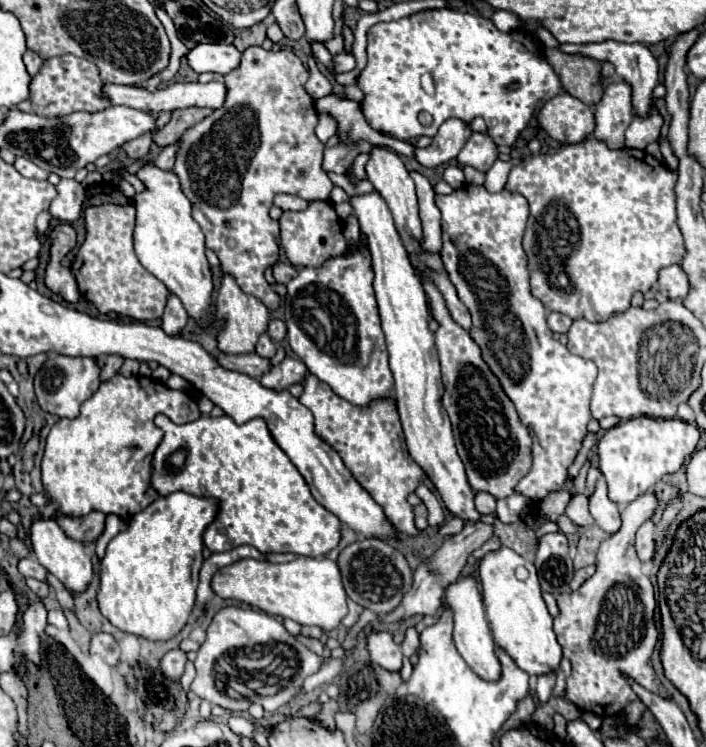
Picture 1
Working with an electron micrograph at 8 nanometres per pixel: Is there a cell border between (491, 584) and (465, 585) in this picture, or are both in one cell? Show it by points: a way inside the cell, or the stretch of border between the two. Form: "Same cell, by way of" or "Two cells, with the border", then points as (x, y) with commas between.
Two cells, with the border (477, 576), (481, 593), (483, 594), (486, 618), (488, 619), (490, 628), (492, 629), (492, 634), (497, 647)

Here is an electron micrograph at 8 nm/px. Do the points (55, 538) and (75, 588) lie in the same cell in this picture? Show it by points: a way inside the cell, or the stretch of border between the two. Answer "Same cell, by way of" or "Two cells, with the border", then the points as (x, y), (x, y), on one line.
Same cell, by way of (68, 559)

